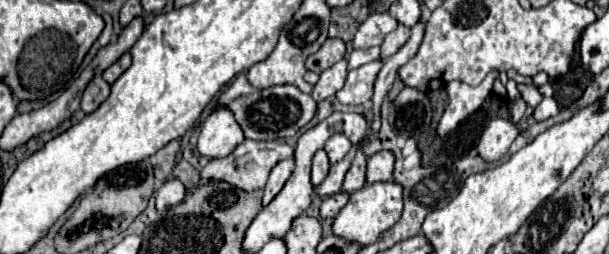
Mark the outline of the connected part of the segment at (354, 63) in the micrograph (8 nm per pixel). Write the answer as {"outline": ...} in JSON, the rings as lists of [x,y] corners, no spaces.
{"outline":[[[374,46],[374,48],[368,48],[368,50],[354,50],[348,58],[348,68],[354,70],[354,68],[360,68],[368,62],[374,62],[380,58],[380,48]]]}

